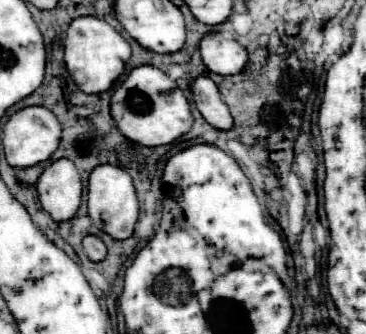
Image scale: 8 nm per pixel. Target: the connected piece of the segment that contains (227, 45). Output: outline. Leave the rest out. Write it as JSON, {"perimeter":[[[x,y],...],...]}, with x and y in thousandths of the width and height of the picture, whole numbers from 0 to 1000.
{"perimeter":[[[604,96],[560,102],[544,132],[544,150],[560,198],[604,228],[653,222],[680,180],[675,150],[642,114],[626,114]]]}

